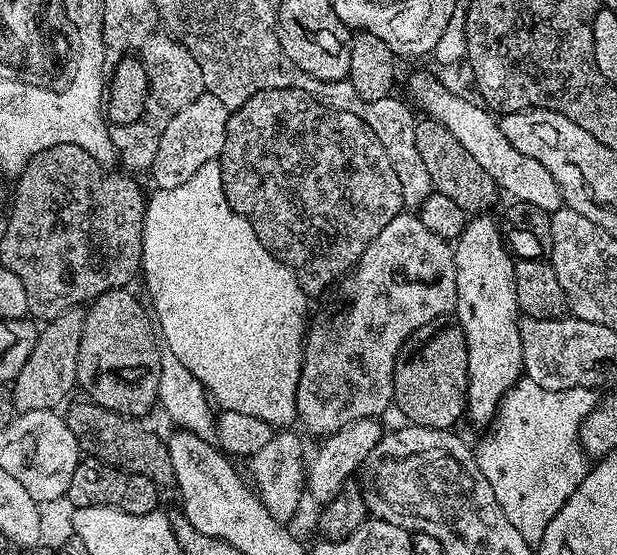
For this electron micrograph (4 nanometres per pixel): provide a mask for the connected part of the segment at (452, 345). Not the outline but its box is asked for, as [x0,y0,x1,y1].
[392,318,468,428]

